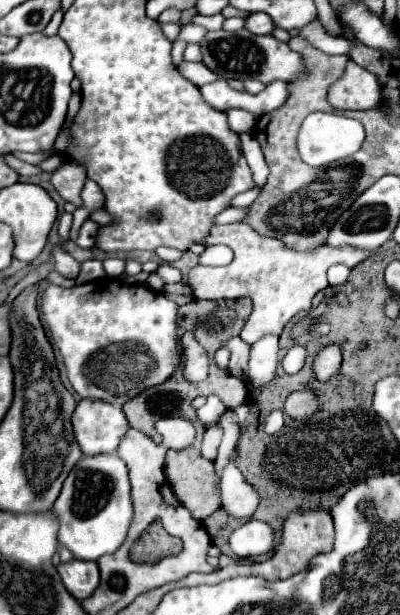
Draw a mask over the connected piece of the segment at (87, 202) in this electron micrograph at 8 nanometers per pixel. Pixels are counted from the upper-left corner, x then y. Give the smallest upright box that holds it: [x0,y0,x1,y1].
[81,180,103,218]

